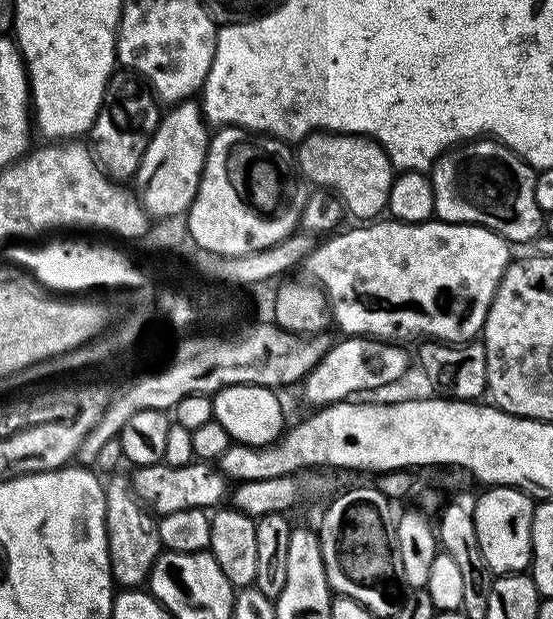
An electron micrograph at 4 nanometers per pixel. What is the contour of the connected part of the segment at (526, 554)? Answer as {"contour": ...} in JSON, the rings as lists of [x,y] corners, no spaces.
{"contour":[[[495,486],[482,491],[477,503],[472,503],[471,506],[481,559],[497,576],[524,571],[530,565],[533,556],[534,499],[526,491],[515,486]]]}

